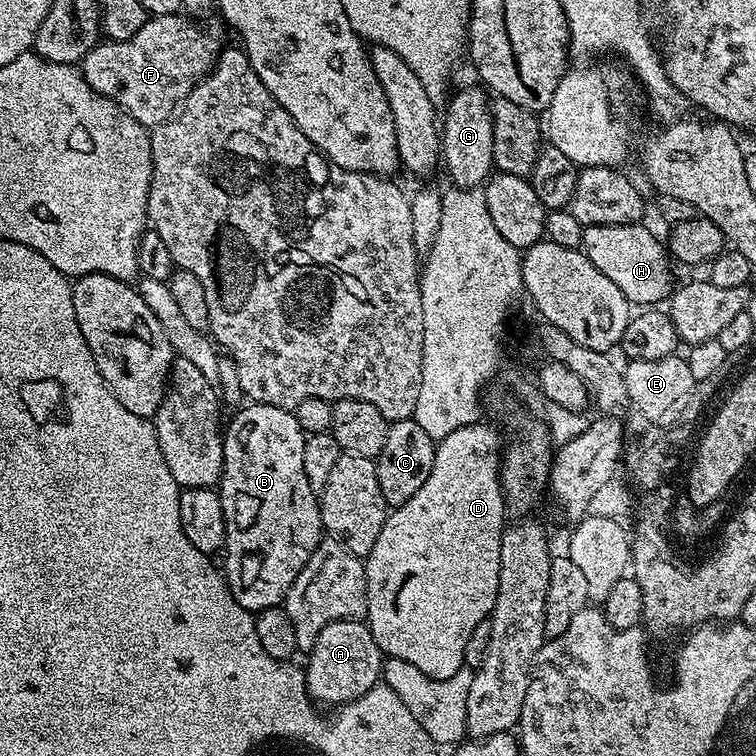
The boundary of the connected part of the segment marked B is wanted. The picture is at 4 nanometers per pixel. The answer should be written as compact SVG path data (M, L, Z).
M248 402L239 409L238 414L240 414L240 417L236 420L236 464L229 463L227 465L226 484L228 480L228 496L226 492L220 497L222 514L226 518L226 538L222 549L222 557L224 556L222 571L224 579L228 582L228 589L232 591L232 597L236 599L238 606L242 606L247 612L255 614L261 612L263 608L274 608L283 605L284 595L290 590L294 578L298 578L302 566L306 566L310 554L314 554L314 550L320 545L322 525L320 522L318 494L312 489L310 482L306 482L306 470L302 470L302 450L304 449L306 433L298 426L298 418L295 411L279 408L278 406L270 406L269 404L257 406L255 403Z

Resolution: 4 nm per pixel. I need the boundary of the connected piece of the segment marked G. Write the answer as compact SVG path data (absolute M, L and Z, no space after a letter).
M483 87L464 88L461 92L451 93L442 116L440 154L443 167L448 167L448 180L458 187L481 187L493 175L494 122L490 96Z

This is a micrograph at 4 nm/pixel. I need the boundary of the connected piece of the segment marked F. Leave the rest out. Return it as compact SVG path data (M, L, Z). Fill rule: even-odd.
M184 14L170 16L152 16L129 40L113 40L96 44L84 55L82 71L86 82L98 94L110 98L130 118L134 118L143 128L154 129L172 117L180 103L190 94L190 90L199 84L212 70L217 56L225 47L226 28L219 19L197 22Z

